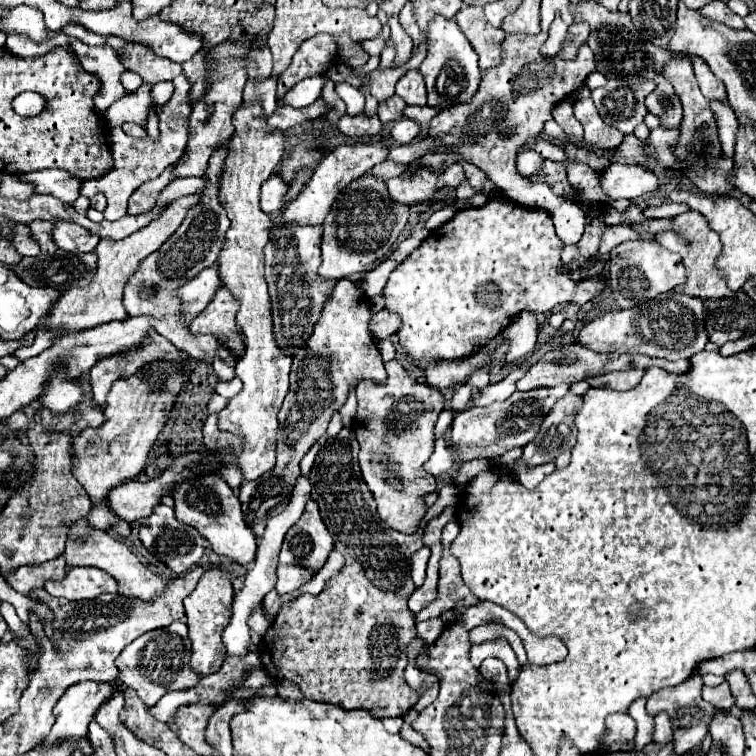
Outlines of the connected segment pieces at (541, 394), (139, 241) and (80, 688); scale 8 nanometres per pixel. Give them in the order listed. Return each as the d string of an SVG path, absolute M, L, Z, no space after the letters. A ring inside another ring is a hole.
M568 385L542 387L532 391L516 391L510 399L494 403L490 407L472 407L456 415L450 429L450 445L456 449L456 461L474 461L474 459L494 459L504 455L514 447L528 445L538 433L544 417L550 413L554 403L568 393Z
M198 195L180 197L172 205L166 207L166 211L160 219L152 221L148 227L140 229L138 233L132 233L132 235L128 235L126 239L120 239L120 241L100 239L100 243L96 247L98 269L96 269L96 275L94 275L92 283L86 285L86 287L70 289L70 291L62 293L42 325L62 327L66 333L76 333L76 331L84 331L84 329L114 321L114 319L124 321L126 319L126 309L122 305L122 291L124 291L126 283L138 271L142 259L148 257L150 253L154 253L180 227L180 223L184 221L188 209L194 207L194 203L198 203Z
M82 681L70 685L66 689L66 709L56 713L56 723L44 743L52 745L66 737L86 737L88 723L110 695L114 695L114 683Z

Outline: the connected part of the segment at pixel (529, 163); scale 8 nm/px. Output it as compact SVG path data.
M520 151L518 153L518 173L522 177L528 177L530 173L534 175L536 169L540 167L540 163L542 163L542 157L536 151Z

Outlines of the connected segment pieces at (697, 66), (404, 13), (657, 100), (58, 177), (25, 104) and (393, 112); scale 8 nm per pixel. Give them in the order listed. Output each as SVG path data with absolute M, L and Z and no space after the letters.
M696 57L692 61L692 65L694 65L694 75L698 79L698 87L700 87L702 95L706 99L720 99L720 101L724 101L726 99L726 89L722 87L720 79L716 75L712 75L710 67L706 67L706 61Z
M406 3L404 9L400 11L400 25L402 25L402 29L412 37L412 43L414 43L412 56L414 56L414 51L418 49L418 43L424 41L424 35L422 35L422 31L418 29L418 25L414 23L414 15L412 15L412 7L410 7L410 3Z
M660 81L658 87L646 97L646 107L650 113L660 117L664 127L678 127L682 123L682 103L668 81Z
M42 169L34 173L22 173L18 175L20 181L30 181L36 185L36 193L54 195L64 203L72 203L80 197L82 181L74 179L74 175L62 171L62 169Z
M20 93L14 99L14 111L22 117L36 117L46 107L46 99L36 93Z
M392 95L390 99L386 99L384 103L378 105L378 117L382 123L388 123L388 121L396 121L402 117L402 111L404 111L406 103L402 97L398 95Z

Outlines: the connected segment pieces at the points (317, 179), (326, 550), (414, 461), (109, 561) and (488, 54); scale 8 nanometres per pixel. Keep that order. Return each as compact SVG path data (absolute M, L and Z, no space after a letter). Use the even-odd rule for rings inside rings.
M378 141L378 143L346 143L346 145L338 145L334 151L330 151L322 161L320 165L314 169L312 177L310 177L310 183L302 189L302 193L298 195L296 201L292 201L284 211L282 215L278 215L274 219L276 225L282 225L282 223L288 223L288 221L298 221L300 225L314 225L314 223L322 223L326 213L330 211L340 187L348 185L350 181L366 175L374 165L386 161L388 157L388 145L384 141Z
M314 499L306 501L306 509L298 523L290 527L280 551L280 563L296 563L308 569L322 569L332 551L332 537L320 517Z
M396 359L386 363L386 373L386 383L360 381L356 387L358 413L354 431L360 441L360 469L374 493L382 521L400 533L412 535L426 513L422 497L438 487L434 475L424 471L424 463L434 451L434 425L444 409L444 395L426 383L414 381ZM386 471L396 471L402 477L402 491L384 481Z
M86 519L74 521L70 523L70 535L66 539L66 551L64 551L64 559L68 567L98 567L102 571L106 571L108 575L112 575L118 583L118 587L122 587L122 595L126 597L140 597L144 601L154 599L156 595L160 595L166 589L166 581L162 581L156 573L152 573L148 567L144 567L136 555L132 555L132 551L112 539L108 533L100 533L100 531L90 531L90 527L86 527Z
M464 5L456 15L456 23L462 29L462 33L468 37L468 41L472 43L474 51L478 53L482 71L502 61L502 41L506 33L486 23L482 7Z

